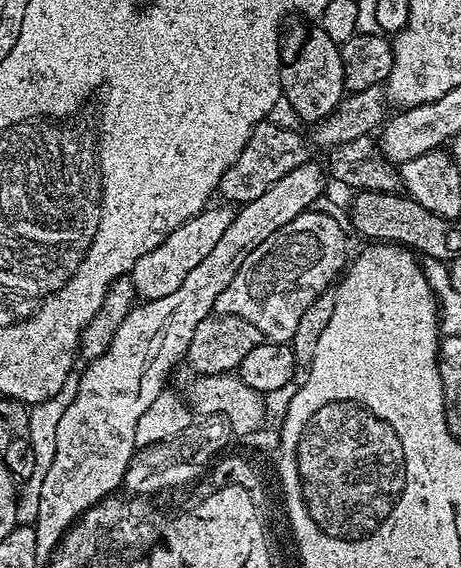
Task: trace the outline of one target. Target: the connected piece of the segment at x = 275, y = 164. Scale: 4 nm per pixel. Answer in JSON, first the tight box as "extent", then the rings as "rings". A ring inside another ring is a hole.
{"extent":[218,122,309,206],"rings":[[[269,122],[254,126],[254,130],[250,134],[250,142],[246,142],[242,154],[238,154],[238,158],[232,163],[230,170],[226,170],[226,174],[222,174],[218,189],[219,195],[224,195],[229,200],[225,201],[232,206],[254,202],[254,198],[258,198],[258,194],[266,194],[266,190],[270,190],[270,186],[274,186],[274,182],[286,178],[286,174],[290,174],[290,170],[309,163],[309,145],[306,140],[306,145],[304,145],[304,140],[300,135],[299,131],[284,130]]]}

